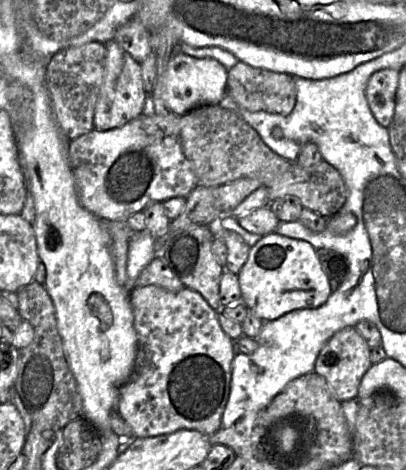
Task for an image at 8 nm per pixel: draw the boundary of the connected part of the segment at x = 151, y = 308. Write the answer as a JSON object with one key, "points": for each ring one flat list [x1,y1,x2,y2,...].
{"points":[[136,286,130,293,138,350,131,378,121,387,115,411,131,427,134,438,155,437,178,430,194,430,211,437,221,428,229,399,233,340,222,330,218,313,197,291,171,292,158,286]]}

